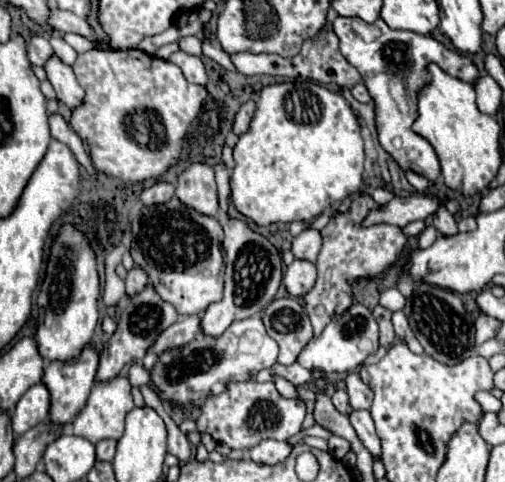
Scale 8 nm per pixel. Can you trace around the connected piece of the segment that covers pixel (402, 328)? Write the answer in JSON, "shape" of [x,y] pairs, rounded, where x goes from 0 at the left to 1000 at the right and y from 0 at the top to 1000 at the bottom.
{"shape":[[[788,643],[788,647],[776,651],[776,672],[780,672],[784,697],[788,697],[788,701],[800,701],[800,693],[804,693],[804,685],[808,685],[808,664],[804,664],[804,656],[800,656],[796,643]]]}

